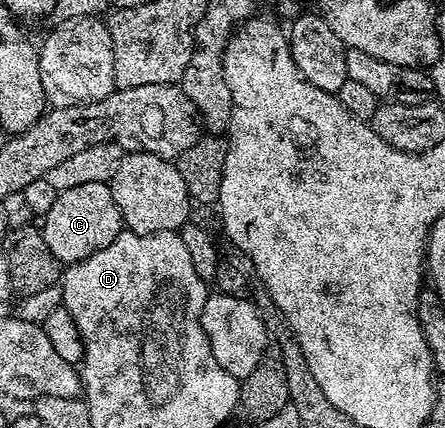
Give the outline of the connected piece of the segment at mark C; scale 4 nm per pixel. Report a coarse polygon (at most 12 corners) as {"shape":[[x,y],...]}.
{"shape":[[109,185],[59,190],[41,219],[60,263],[108,248],[124,227]]}

